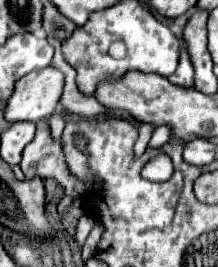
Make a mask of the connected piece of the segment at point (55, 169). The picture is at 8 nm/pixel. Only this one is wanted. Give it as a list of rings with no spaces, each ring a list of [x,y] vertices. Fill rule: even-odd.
[[[41,120],[37,122],[37,134],[33,142],[29,142],[23,150],[21,158],[21,170],[25,178],[55,178],[61,186],[69,190],[69,196],[73,200],[81,198],[83,184],[77,182],[69,174],[69,168],[65,166],[65,158],[61,152],[61,140],[53,140],[49,134],[49,126]]]

